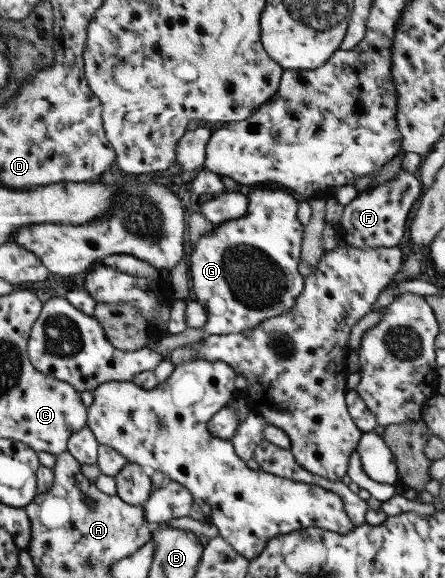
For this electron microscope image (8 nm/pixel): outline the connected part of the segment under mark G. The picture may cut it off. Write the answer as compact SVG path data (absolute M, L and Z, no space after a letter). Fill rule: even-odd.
M250 190L249 205L241 219L229 220L207 232L194 246L188 262L191 298L205 308L207 322L202 327L205 336L229 335L252 330L257 324L288 312L304 288L299 261L305 226L296 216L299 202L282 190Z

